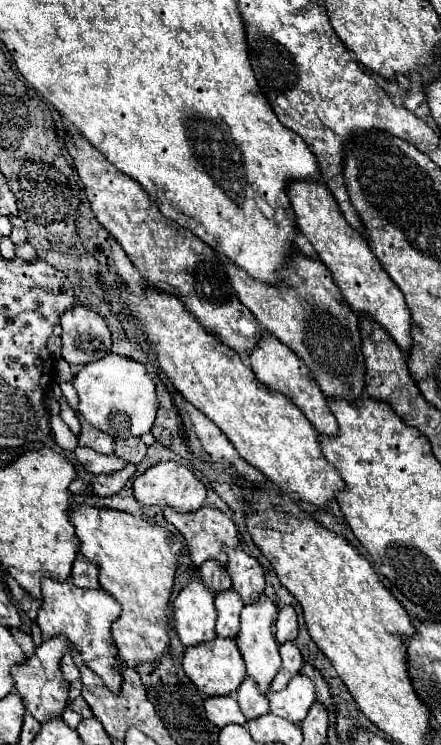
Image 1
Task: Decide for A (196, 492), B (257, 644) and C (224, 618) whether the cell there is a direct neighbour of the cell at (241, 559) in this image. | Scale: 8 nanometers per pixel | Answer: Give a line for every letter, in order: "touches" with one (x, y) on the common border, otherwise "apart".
A: apart
B: touches (256, 601)
C: touches (239, 595)

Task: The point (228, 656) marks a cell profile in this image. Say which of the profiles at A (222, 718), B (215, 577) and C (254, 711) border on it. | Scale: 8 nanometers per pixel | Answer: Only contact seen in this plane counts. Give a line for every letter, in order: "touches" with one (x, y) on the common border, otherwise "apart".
A: touches (219, 695)
B: apart
C: touches (239, 685)

